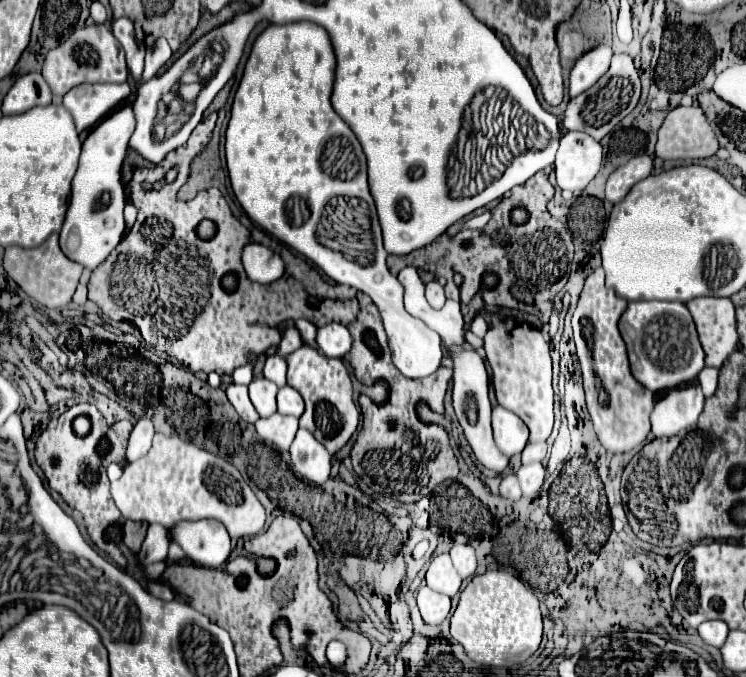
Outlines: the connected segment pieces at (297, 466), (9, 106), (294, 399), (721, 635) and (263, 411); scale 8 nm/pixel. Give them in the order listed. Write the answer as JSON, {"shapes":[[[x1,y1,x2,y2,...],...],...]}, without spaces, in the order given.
{"shapes":[[[304,428,298,430,292,448,290,448,290,458,292,458,292,472,308,480,312,484,324,484,330,476,332,468,332,456,326,452,326,448]],[[32,72,20,76,2,102,4,114,22,114,34,106,48,106,52,102,52,92,42,78,42,74]],[[290,386,280,388,280,392,278,392,278,412,300,418,302,412,304,412,302,396,294,388,290,388]],[[708,620,698,626,698,632,706,644,710,644,714,648,722,648,730,630,728,630,728,624,724,624,722,620]],[[258,376,258,378,252,380,252,384,248,388,250,388,250,400,252,400,254,408,258,410,258,414,262,418,272,416,276,412,276,392,278,392,278,386,272,384,270,380]]]}

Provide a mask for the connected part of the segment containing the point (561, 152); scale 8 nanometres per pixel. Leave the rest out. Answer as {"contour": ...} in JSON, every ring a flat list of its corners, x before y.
{"contour":[[566,132,556,154,556,180,562,190,584,190,602,166,602,146,584,132]]}

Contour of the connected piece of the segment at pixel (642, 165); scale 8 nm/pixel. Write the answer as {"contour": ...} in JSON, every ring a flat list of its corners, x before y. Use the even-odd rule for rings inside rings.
{"contour":[[646,154,634,156,632,160,628,160,624,166,620,166,610,174,606,182,606,200,618,204,630,192,630,188,636,182,644,180,650,172,652,172,652,158]]}

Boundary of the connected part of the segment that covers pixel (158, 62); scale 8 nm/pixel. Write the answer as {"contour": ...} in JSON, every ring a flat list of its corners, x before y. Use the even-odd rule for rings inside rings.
{"contour":[[160,38,148,52,146,52,146,68,144,68,144,80,150,80,156,76,156,72,170,60,172,50,164,38]]}

